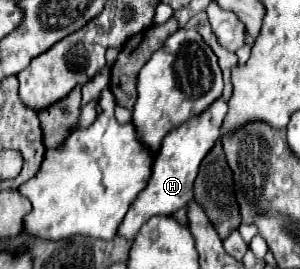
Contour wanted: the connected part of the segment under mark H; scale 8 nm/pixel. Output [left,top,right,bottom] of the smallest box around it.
[118,98,228,240]

